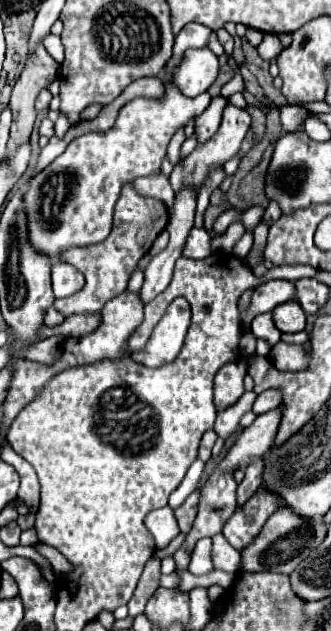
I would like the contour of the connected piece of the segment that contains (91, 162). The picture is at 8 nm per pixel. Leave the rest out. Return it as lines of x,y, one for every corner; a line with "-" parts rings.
188,23
176,35
172,61
166,65
168,75
164,81
164,99
144,101
144,97
138,97
126,103
110,131
88,133
74,139
50,167
32,177
24,195
24,203
28,209
28,237
36,249
42,249
42,253
48,253
54,261
60,261
60,253
64,253
64,249
72,245
94,245
110,235
112,213
122,185
156,173
162,165
174,131
188,125
190,119
202,115
210,105
208,93
190,99
178,93
178,89
168,81
170,71
176,63
180,63
184,51
204,47
210,33
212,31
200,23

